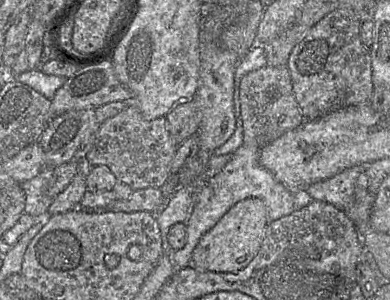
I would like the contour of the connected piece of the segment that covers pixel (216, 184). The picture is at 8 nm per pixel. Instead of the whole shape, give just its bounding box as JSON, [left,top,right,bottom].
[172,144,314,269]

